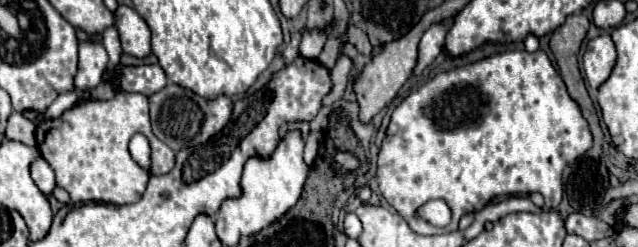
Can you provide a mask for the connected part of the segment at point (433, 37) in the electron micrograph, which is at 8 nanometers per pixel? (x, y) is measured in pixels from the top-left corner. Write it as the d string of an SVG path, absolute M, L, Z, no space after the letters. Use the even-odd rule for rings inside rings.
M434 25L434 29L428 29L428 31L424 33L422 45L420 45L418 65L416 65L413 74L420 75L423 70L436 59L436 55L438 55L438 53L442 51L442 47L444 47L446 31L448 31L448 25L442 25L442 29L438 29L438 25Z

